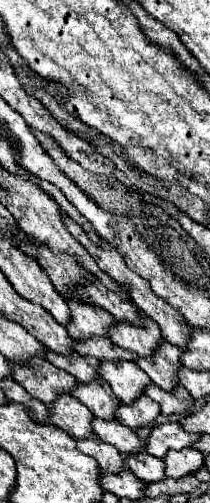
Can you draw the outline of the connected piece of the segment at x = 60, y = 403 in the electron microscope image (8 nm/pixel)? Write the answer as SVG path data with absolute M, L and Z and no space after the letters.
M59 395L51 405L51 423L75 439L87 439L93 435L93 419L95 415L71 395Z

